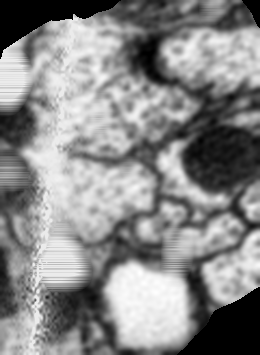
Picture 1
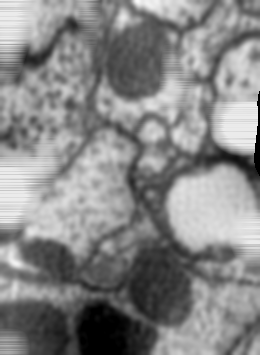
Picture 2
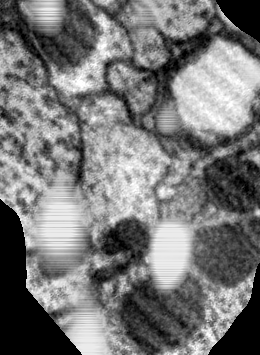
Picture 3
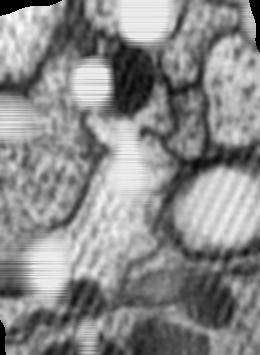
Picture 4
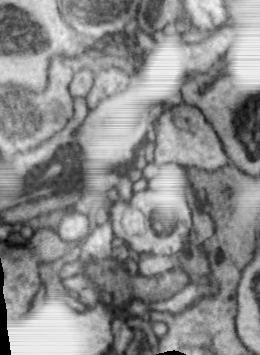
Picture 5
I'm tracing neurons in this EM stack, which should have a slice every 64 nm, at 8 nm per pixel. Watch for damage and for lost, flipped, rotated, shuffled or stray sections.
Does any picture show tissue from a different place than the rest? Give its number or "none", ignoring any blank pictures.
5

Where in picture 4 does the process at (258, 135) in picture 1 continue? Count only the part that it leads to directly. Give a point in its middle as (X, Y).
(129, 96)

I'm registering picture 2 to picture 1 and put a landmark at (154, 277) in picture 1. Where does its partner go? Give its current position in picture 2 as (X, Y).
(197, 184)

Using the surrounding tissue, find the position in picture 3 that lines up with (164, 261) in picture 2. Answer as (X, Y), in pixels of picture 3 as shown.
(217, 159)

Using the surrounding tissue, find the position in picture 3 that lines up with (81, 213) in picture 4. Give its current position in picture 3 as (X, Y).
(88, 167)

